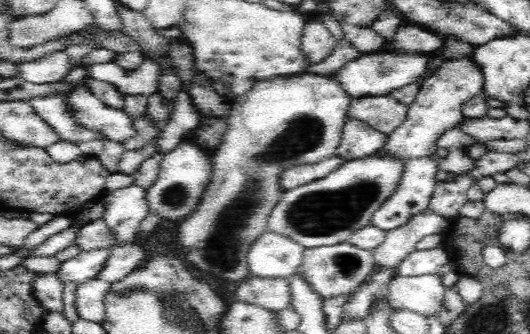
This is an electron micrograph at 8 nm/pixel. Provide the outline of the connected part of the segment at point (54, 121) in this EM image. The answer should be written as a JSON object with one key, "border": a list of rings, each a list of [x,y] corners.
{"border":[[[53,94],[44,97],[34,97],[29,100],[35,115],[57,135],[61,141],[67,141],[81,146],[98,138],[98,135],[79,127],[64,108],[65,97],[68,94]]]}

